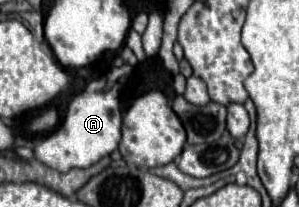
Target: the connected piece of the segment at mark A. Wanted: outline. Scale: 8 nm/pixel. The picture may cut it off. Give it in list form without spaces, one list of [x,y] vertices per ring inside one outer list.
[[[116,82],[110,90],[92,92],[92,94],[76,94],[64,114],[64,122],[58,130],[42,138],[36,148],[34,156],[44,162],[46,166],[68,172],[72,168],[88,168],[96,164],[100,158],[112,154],[122,138],[122,110],[120,110],[120,84]]]

